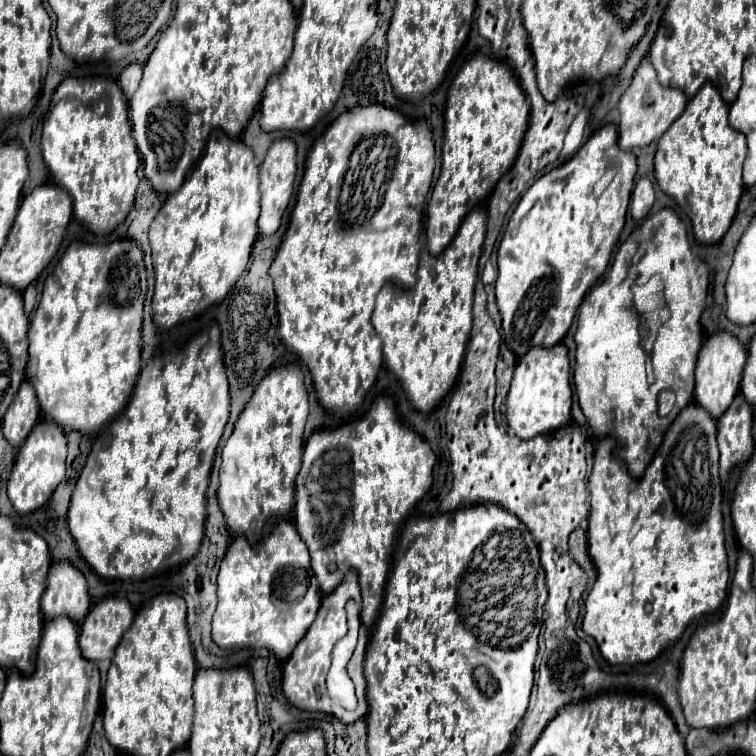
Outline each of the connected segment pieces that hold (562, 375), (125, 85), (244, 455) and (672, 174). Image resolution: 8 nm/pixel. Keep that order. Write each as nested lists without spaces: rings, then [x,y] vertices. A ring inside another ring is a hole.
[[[563,342],[551,348],[533,346],[525,356],[519,358],[507,396],[509,426],[515,430],[519,438],[527,440],[537,434],[557,430],[571,420],[573,390],[569,384],[569,370],[569,354]]]
[[[131,62],[131,64],[125,66],[125,70],[121,72],[119,84],[121,84],[123,92],[127,94],[127,98],[131,98],[133,92],[137,90],[137,86],[139,86],[139,82],[141,82],[141,72],[143,72],[143,66],[137,64],[137,62]]]
[[[299,366],[271,368],[239,414],[237,426],[221,454],[217,500],[231,532],[245,534],[251,542],[257,542],[269,518],[291,512],[307,412],[307,390]]]
[[[709,82],[687,102],[685,112],[657,142],[657,186],[675,198],[681,210],[691,218],[693,236],[701,244],[717,244],[723,238],[737,212],[741,194],[750,188],[743,182],[745,154],[745,136],[729,126],[729,106]]]

